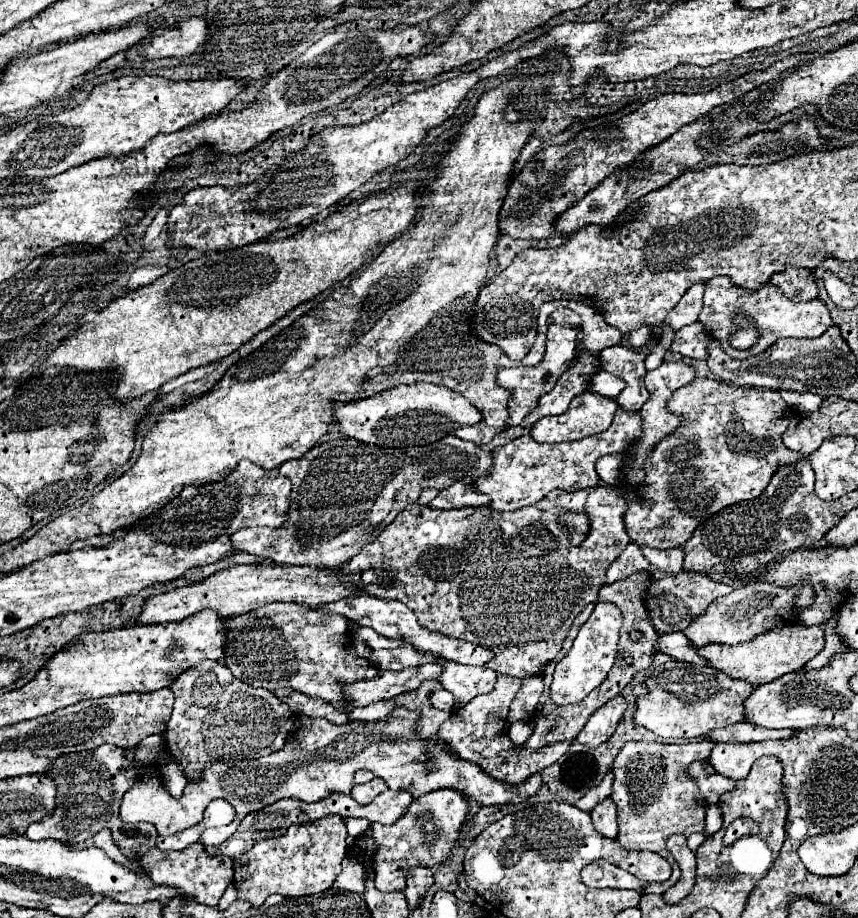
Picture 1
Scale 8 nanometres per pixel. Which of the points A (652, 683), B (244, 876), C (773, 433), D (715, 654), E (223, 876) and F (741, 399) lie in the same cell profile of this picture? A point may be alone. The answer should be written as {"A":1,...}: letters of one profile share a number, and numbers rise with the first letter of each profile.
{"A":1,"B":2,"C":3,"D":4,"E":5,"F":3}

